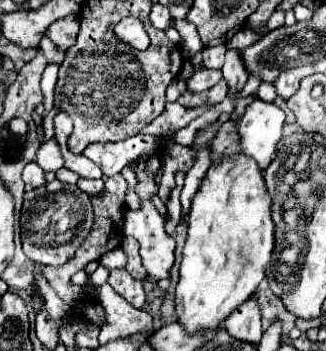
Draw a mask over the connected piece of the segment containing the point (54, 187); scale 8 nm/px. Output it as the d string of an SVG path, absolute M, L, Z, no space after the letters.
M53 180L43 184L41 188L29 190L23 202L23 220L21 220L21 240L23 252L37 264L45 266L63 266L67 260L75 256L75 250L85 242L85 238L93 230L93 204L81 202L81 198L89 198L89 194L81 192L77 186L61 184L61 180Z

